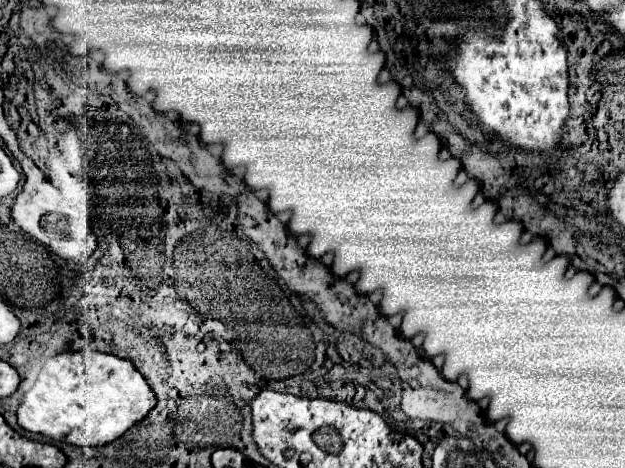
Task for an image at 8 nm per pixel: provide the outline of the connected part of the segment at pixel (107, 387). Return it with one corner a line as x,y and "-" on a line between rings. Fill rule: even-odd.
81,350
49,358
17,410
19,426
51,440
95,448
105,446
141,422
157,404
155,392
131,360
113,354

